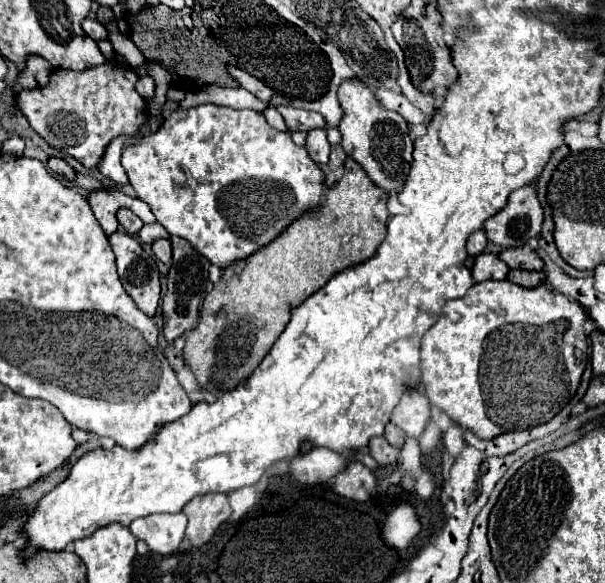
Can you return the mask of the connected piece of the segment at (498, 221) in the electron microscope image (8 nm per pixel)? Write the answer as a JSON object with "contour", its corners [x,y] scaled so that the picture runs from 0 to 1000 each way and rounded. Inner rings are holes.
{"contour":[[[871,316],[851,326],[841,336],[838,353],[802,381],[802,398],[808,415],[848,425],[871,419],[871,395],[874,408],[881,408],[894,398],[894,388],[898,353],[888,340],[888,322],[884,316]]]}

